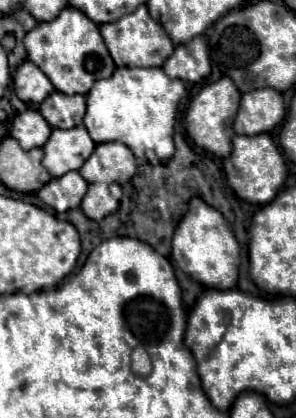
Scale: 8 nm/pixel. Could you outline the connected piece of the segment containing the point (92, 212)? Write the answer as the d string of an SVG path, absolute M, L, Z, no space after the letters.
M88 183L88 191L82 199L82 211L88 219L92 221L102 221L106 215L114 213L120 205L123 197L123 186L116 185L96 185Z

